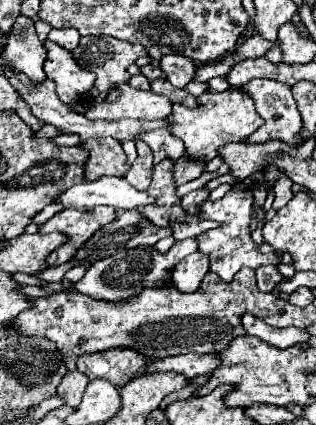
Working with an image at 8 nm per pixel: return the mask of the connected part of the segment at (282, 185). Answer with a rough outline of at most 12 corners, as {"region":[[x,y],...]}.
{"region":[[282,176],[274,182],[273,209],[279,210],[292,198],[292,180]]}

